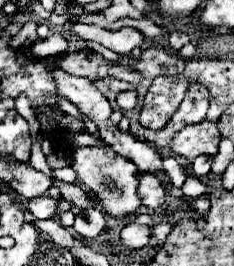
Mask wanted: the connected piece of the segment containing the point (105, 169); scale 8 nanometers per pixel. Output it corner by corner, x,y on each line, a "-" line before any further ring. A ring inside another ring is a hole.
109,145
106,147
76,147
72,153
72,167
78,173
78,183
84,185
88,193
92,193
92,197
96,197
102,203
104,211
110,217
132,215
136,207
142,205
136,195
136,187
138,187
136,165
132,161
126,161
126,157
116,155

